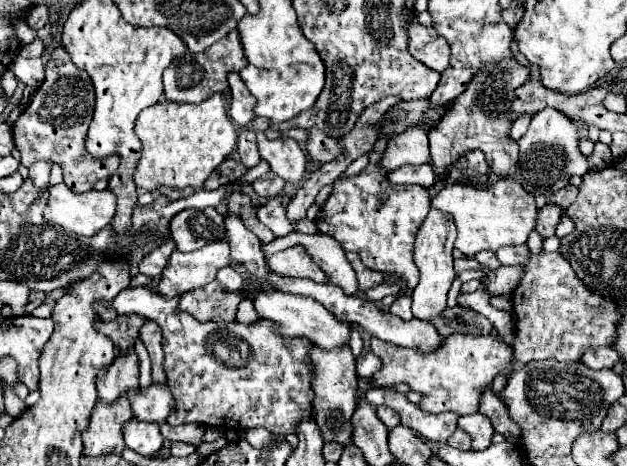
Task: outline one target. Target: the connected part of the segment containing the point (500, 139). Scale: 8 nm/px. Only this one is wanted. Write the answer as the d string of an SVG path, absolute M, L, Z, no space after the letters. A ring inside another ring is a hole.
M503 60L499 64L487 66L485 72L479 72L467 86L467 90L453 100L453 108L445 112L439 124L429 132L431 160L437 176L447 174L447 166L455 164L459 158L469 154L471 150L489 150L489 164L493 166L493 174L513 176L519 160L517 142L509 138L511 120L509 108L513 100L513 90L519 88L529 78L529 70L515 60ZM507 114L507 116L505 116Z

